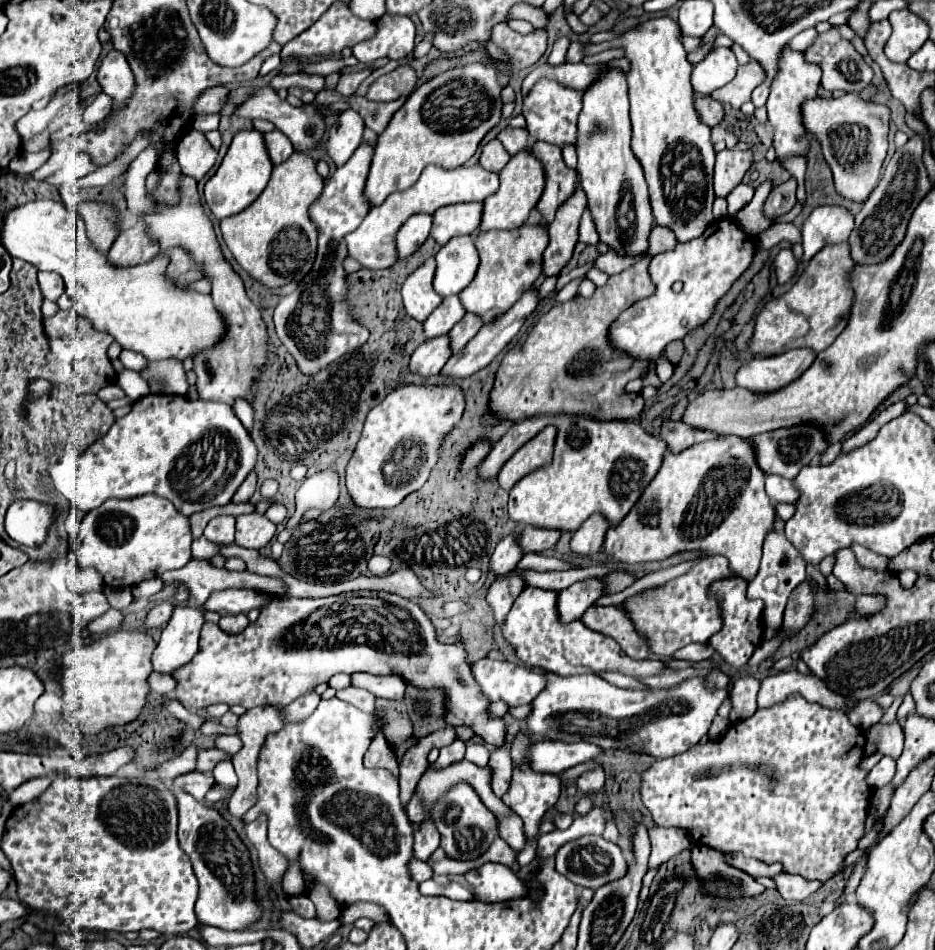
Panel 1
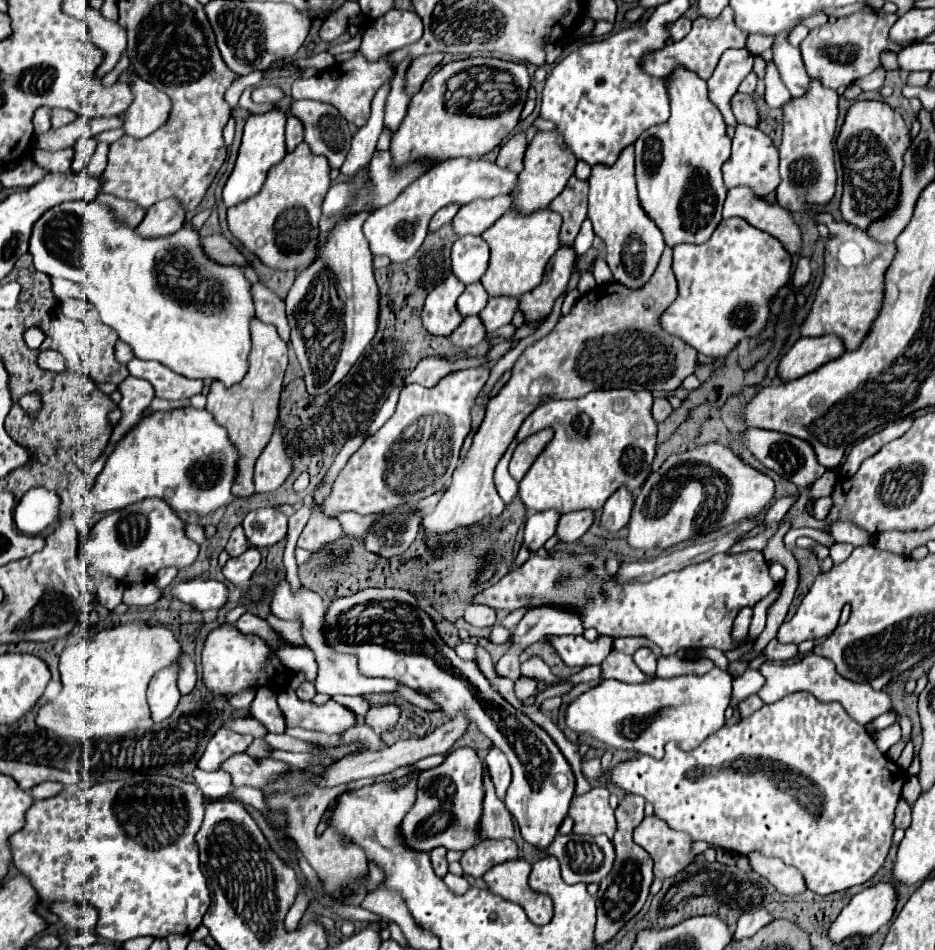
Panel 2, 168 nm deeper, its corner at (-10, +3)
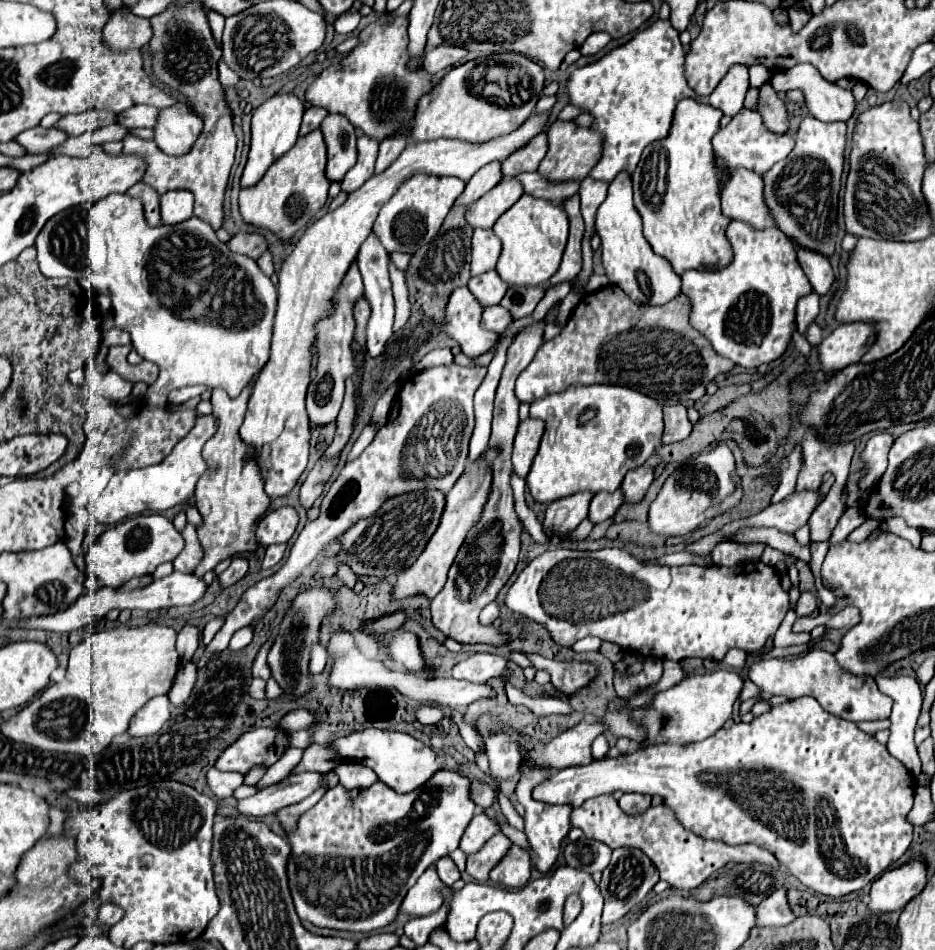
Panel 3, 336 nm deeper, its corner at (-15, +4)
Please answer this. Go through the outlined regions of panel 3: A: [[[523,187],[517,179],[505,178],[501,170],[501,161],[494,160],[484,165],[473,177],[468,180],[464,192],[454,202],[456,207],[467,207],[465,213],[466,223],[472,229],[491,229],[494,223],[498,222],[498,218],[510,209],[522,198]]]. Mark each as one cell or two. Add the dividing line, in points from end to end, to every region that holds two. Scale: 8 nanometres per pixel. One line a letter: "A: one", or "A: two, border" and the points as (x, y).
A: two, border (504, 177), (485, 193), (467, 207)

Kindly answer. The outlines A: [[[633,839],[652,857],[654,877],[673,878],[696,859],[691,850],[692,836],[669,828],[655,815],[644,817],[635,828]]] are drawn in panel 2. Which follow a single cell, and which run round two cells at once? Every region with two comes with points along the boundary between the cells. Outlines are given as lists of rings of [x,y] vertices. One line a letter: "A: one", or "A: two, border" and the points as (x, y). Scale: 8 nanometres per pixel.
A: one

